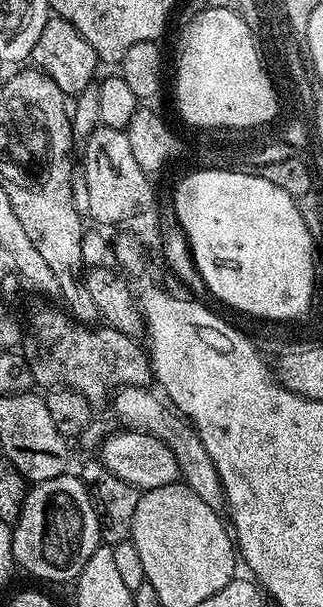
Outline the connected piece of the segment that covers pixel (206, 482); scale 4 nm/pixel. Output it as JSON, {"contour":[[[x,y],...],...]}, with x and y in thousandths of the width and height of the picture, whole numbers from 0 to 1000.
{"contour":[[[393,636],[365,639],[362,649],[347,652],[353,685],[402,708],[446,710],[471,718],[492,720],[498,727],[542,748],[545,763],[554,766],[560,789],[573,799],[604,812],[616,814],[653,839],[675,845],[697,835],[697,809],[687,806],[687,794],[678,792],[675,774],[663,761],[628,738],[625,723],[582,692],[554,685],[508,659],[489,651],[480,652],[464,639]]]}

